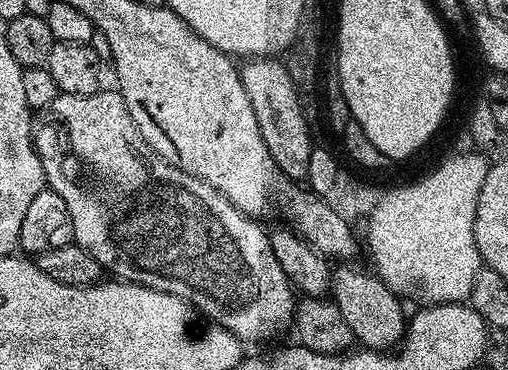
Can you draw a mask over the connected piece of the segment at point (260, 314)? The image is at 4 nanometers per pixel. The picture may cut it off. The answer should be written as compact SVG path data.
M101 89L92 95L59 94L45 109L34 112L31 137L35 140L35 151L43 163L46 186L50 190L61 193L65 205L69 205L69 217L73 217L74 242L78 243L81 249L88 251L102 265L104 272L112 271L115 274L112 276L119 281L140 283L143 287L157 289L161 293L169 293L173 297L181 297L185 302L191 304L204 320L225 328L241 341L267 339L270 335L285 330L286 327L288 330L295 313L297 295L291 284L288 283L281 265L277 265L275 250L271 247L271 236L266 230L263 232L263 227L259 224L262 222L241 213L225 197L221 197L221 193L217 193L215 189L205 185L205 181L194 179L174 162L168 161L164 156L155 152L141 137L141 133L118 90Z

